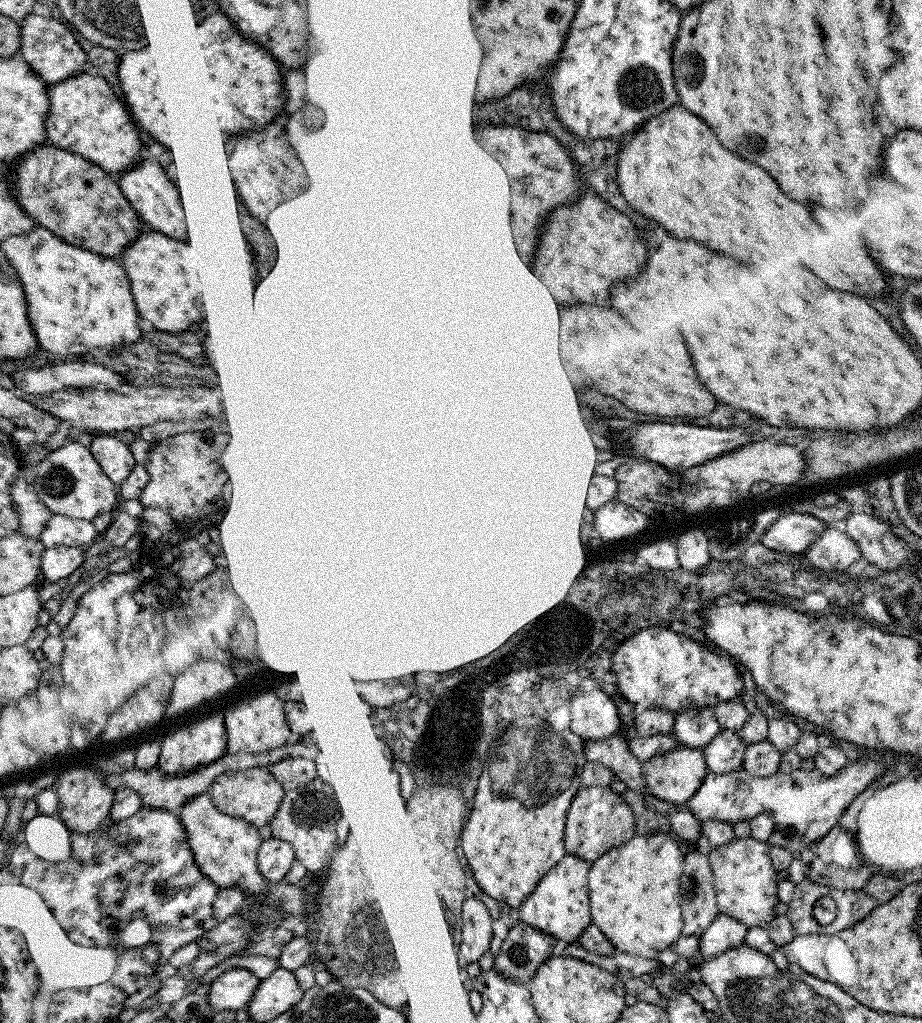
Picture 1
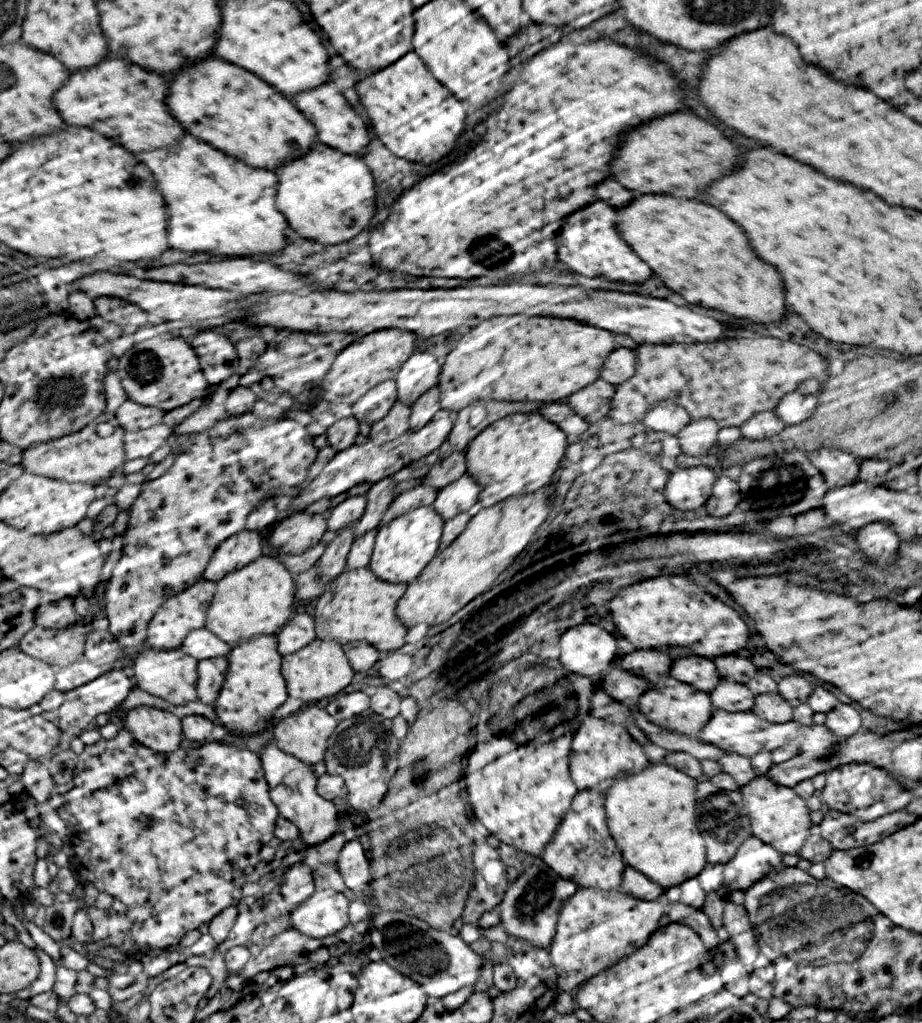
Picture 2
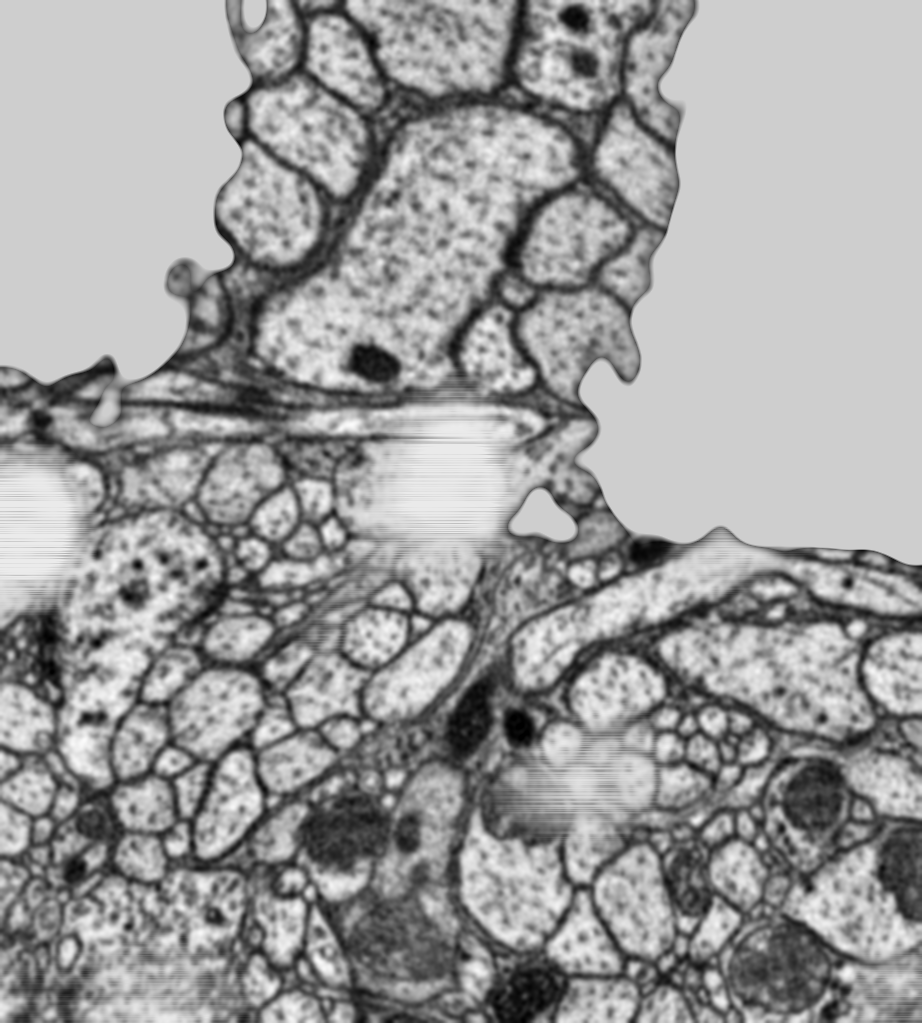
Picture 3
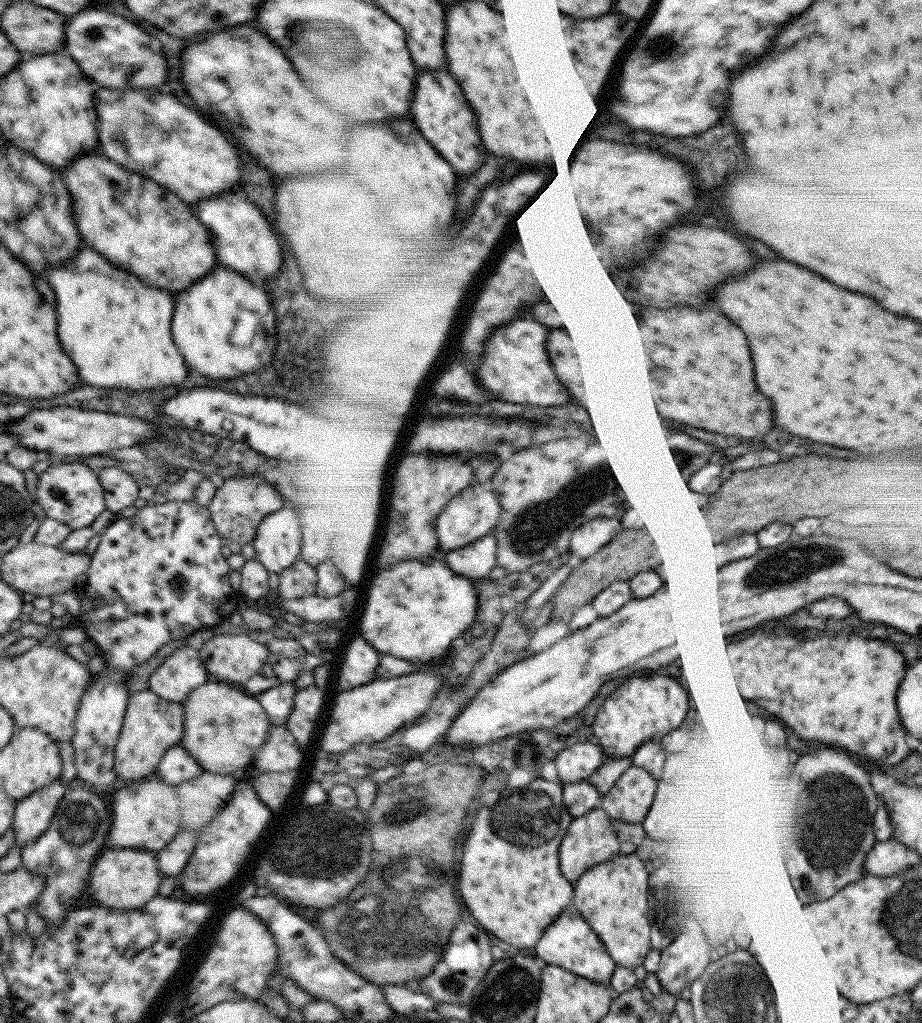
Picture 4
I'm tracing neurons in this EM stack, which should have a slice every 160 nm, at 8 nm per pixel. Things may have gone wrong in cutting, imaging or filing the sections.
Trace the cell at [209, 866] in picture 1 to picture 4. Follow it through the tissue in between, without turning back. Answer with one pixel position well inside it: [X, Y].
[232, 959]

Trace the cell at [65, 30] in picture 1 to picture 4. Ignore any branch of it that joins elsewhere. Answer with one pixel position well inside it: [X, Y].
[113, 51]

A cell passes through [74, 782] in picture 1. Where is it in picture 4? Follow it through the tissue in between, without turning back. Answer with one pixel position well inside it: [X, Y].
[128, 879]

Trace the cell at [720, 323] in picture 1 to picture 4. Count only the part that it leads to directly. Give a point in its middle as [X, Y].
[858, 382]

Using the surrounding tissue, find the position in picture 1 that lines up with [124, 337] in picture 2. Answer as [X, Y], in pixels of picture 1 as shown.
[32, 453]

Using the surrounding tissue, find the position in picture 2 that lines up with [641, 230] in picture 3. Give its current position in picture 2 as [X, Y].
[790, 167]

